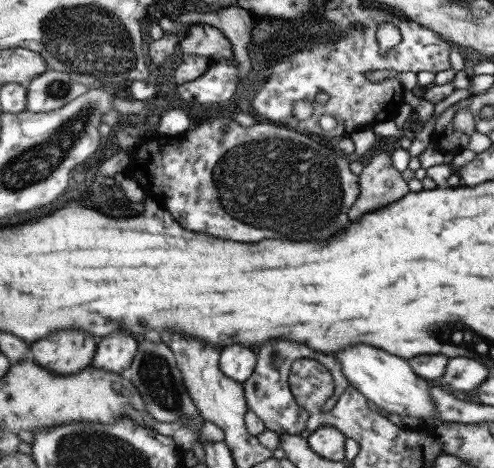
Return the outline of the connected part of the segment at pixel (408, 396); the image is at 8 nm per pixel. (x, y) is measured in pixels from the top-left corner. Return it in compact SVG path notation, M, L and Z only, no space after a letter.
M354 344L350 348L336 351L334 355L342 366L344 376L349 378L358 392L377 404L378 408L400 416L418 418L424 426L428 419L434 417L436 406L430 398L430 381L418 376L412 370L408 359L398 358L370 344Z

